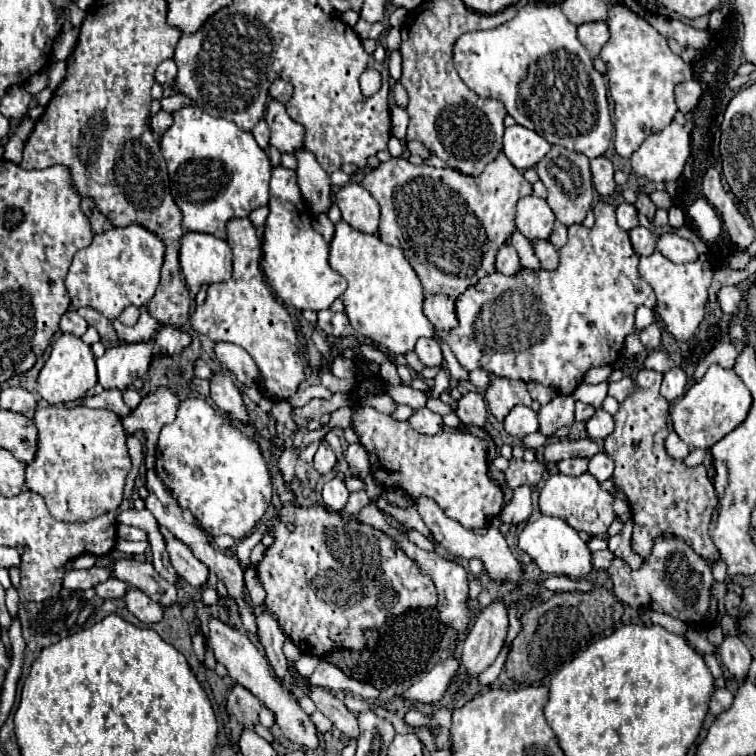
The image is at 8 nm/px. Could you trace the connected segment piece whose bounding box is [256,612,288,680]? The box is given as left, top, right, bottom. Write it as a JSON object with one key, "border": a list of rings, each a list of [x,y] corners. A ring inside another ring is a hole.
{"border":[[[262,612],[258,616],[256,626],[258,626],[256,638],[262,644],[262,648],[266,652],[266,658],[270,662],[270,666],[274,668],[276,676],[282,680],[288,672],[288,660],[282,654],[282,646],[284,646],[286,636],[284,636],[282,628],[278,626],[278,622],[274,620],[274,616],[270,616],[268,612]]]}

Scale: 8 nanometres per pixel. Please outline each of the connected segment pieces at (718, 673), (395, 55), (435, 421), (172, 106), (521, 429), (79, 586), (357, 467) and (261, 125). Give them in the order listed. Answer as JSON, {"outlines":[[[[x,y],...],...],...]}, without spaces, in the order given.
{"outlines":[[[[700,652],[702,656],[704,656],[704,660],[706,665],[708,666],[710,672],[714,676],[714,678],[718,678],[723,676],[723,671],[719,660],[716,658],[715,655],[706,654],[704,652]]],[[[392,52],[388,56],[388,70],[390,70],[390,76],[394,82],[398,82],[402,78],[402,56],[400,56],[400,52]]],[[[428,408],[414,410],[414,414],[408,418],[408,424],[420,434],[438,434],[444,428],[442,416],[430,412]]],[[[176,94],[176,96],[170,96],[170,98],[162,98],[162,110],[166,110],[166,112],[176,112],[182,106],[194,106],[194,100],[190,100],[184,94]]],[[[514,406],[504,418],[504,430],[522,440],[524,436],[538,432],[538,414],[528,406]]],[[[88,568],[88,570],[70,570],[64,574],[62,578],[62,588],[68,590],[86,590],[86,588],[94,588],[100,582],[108,580],[110,572],[106,568]]],[[[350,444],[346,450],[346,460],[354,478],[366,478],[370,474],[368,452],[360,444]]],[[[262,118],[262,120],[252,128],[252,134],[254,134],[254,138],[256,138],[256,142],[258,142],[258,146],[260,146],[260,148],[268,148],[270,130],[268,130],[268,124],[266,124],[266,120],[264,120],[264,118]]]]}

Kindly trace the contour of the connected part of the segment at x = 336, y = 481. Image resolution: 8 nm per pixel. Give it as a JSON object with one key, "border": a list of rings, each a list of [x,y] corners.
{"border":[[[332,478],[330,482],[326,482],[324,484],[324,488],[322,488],[322,498],[324,498],[324,504],[330,508],[330,510],[336,510],[336,512],[340,512],[344,506],[346,506],[346,502],[348,502],[348,488],[346,488],[346,484],[344,484],[344,480],[342,478]]]}

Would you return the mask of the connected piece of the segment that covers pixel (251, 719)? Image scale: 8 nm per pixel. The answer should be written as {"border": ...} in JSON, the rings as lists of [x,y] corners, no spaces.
{"border":[[[236,684],[226,698],[226,710],[228,710],[228,728],[232,734],[232,742],[236,742],[242,728],[252,728],[258,722],[262,702],[250,690]]]}

